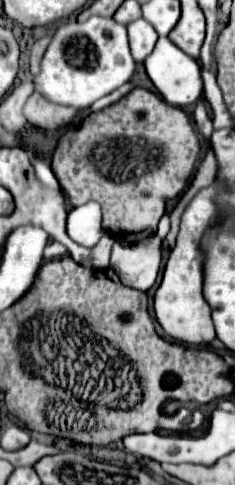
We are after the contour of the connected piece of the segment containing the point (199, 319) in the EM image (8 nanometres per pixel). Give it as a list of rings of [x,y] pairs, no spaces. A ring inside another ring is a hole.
[[[217,182],[205,190],[201,190],[191,204],[187,206],[183,218],[181,218],[181,230],[177,236],[177,244],[169,254],[163,280],[153,296],[153,308],[155,308],[155,320],[163,328],[163,332],[177,340],[179,344],[187,346],[205,346],[215,340],[215,328],[211,322],[211,308],[205,302],[201,288],[203,288],[203,254],[199,250],[199,240],[203,232],[215,224],[217,220],[217,206],[213,196],[217,194],[219,186]]]

